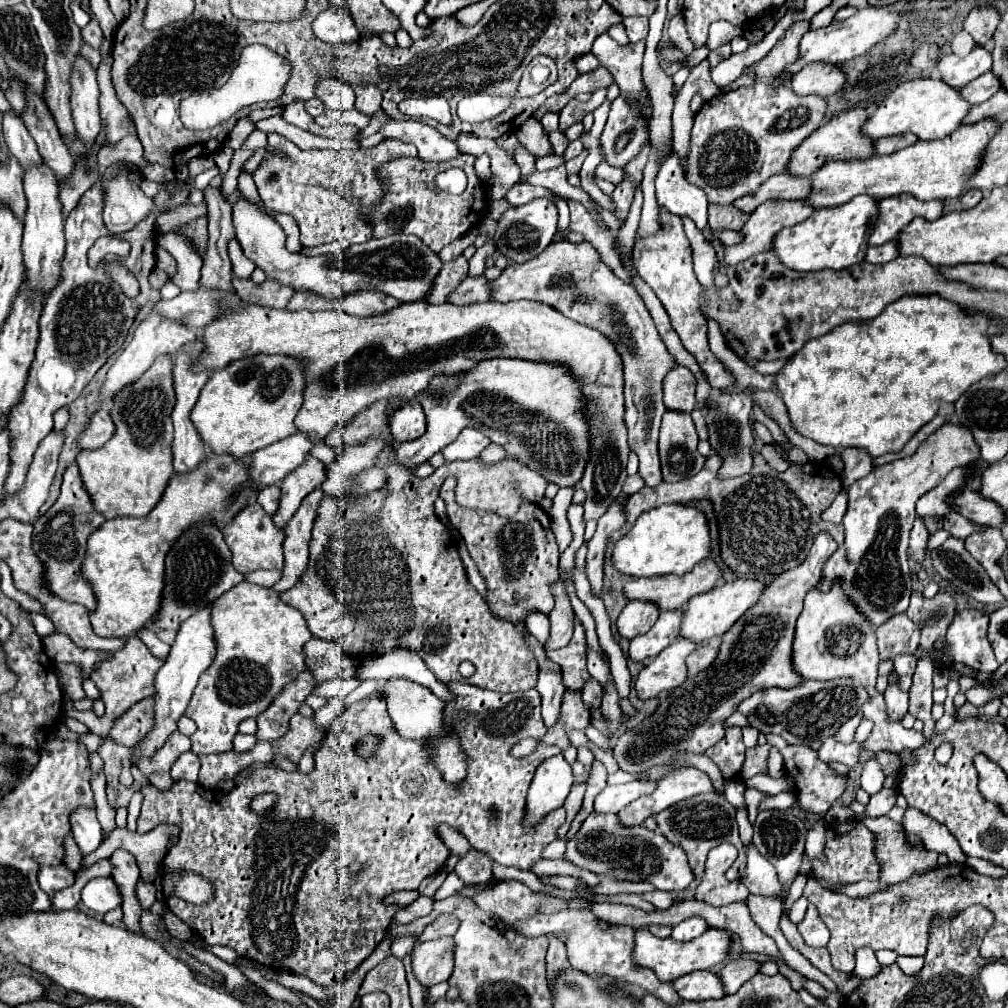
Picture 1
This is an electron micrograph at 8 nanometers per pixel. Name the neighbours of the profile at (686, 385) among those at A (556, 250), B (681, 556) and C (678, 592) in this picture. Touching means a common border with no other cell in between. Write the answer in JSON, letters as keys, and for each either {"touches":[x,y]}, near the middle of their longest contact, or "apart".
{"A":{"touches":[661,386]},"B":"apart","C":"apart"}

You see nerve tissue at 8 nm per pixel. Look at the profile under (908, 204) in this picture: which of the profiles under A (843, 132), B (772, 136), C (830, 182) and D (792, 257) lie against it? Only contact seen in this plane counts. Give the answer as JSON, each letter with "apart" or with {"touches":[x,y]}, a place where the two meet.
{"A":"apart","B":"apart","C":{"touches":[911,196]},"D":{"touches":[873,223]}}

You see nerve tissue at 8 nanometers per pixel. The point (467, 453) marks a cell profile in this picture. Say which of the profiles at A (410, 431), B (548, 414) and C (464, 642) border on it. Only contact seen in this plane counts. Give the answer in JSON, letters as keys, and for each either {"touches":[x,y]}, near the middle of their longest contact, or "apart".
{"A":"apart","B":{"touches":[466,428]},"C":{"touches":[462,460]}}

